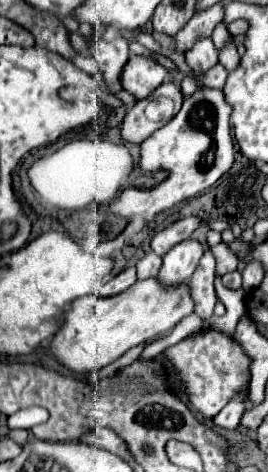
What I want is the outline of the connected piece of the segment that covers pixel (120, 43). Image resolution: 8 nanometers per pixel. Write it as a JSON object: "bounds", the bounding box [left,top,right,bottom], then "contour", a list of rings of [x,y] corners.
{"bounds":[92,32,128,94],"contour":[[[116,32],[116,38],[112,42],[104,42],[100,40],[96,44],[96,48],[92,50],[94,54],[94,60],[98,62],[98,68],[104,76],[104,84],[106,88],[116,94],[122,90],[122,82],[120,82],[120,76],[122,76],[122,66],[126,66],[128,62],[128,42],[126,38]]]}

